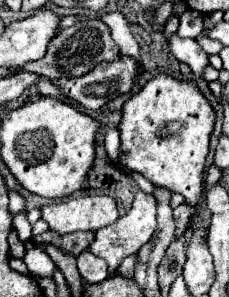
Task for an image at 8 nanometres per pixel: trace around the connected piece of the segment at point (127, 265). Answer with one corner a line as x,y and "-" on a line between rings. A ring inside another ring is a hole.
138,254
136,256
128,256
128,260
122,260
120,268
118,268
118,274
122,274
128,280
132,280
134,278
134,270
136,270
136,260
138,260

